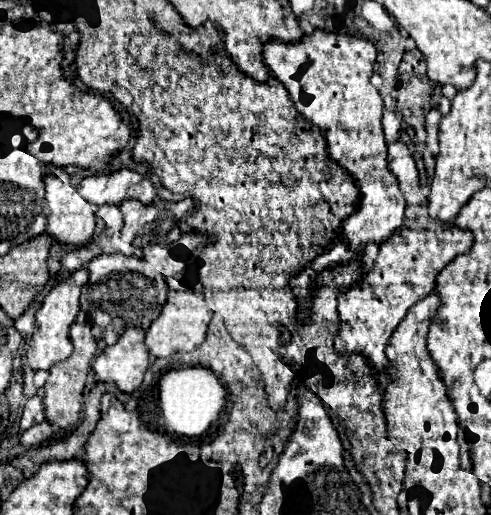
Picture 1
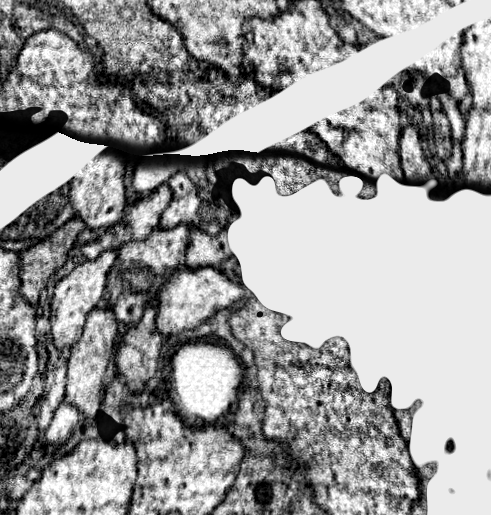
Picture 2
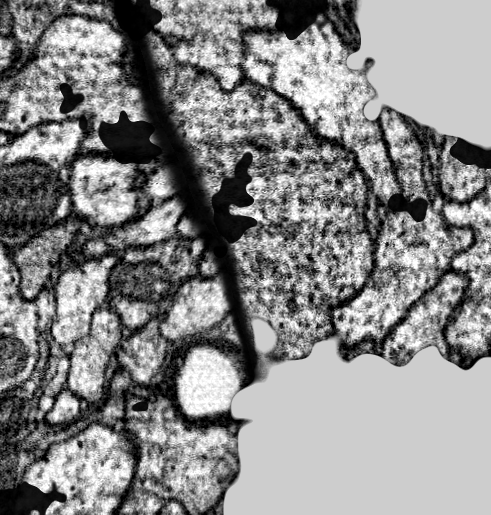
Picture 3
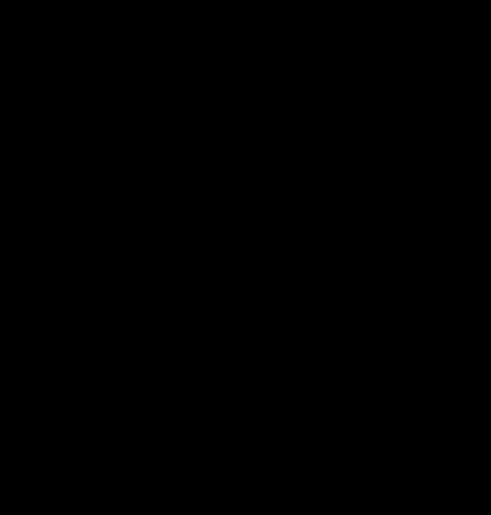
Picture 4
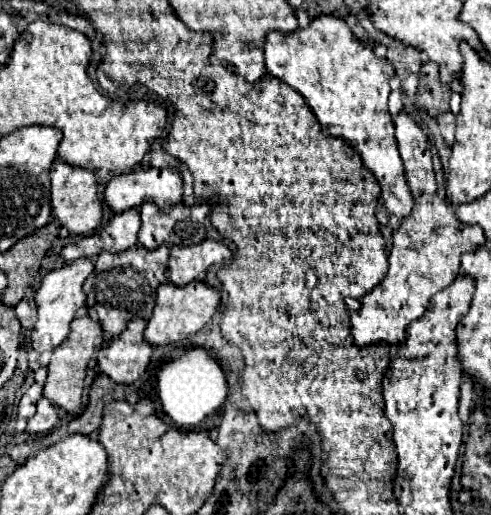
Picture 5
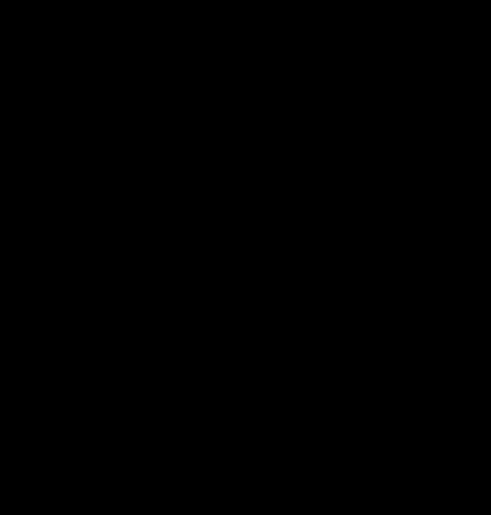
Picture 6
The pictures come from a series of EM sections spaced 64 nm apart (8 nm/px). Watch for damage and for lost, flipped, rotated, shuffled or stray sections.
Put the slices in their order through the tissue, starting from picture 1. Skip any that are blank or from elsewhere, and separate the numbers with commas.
1, 5, 3, 2

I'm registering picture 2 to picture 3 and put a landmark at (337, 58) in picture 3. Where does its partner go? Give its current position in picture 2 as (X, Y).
(335, 51)

